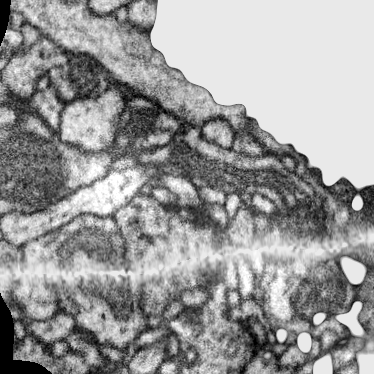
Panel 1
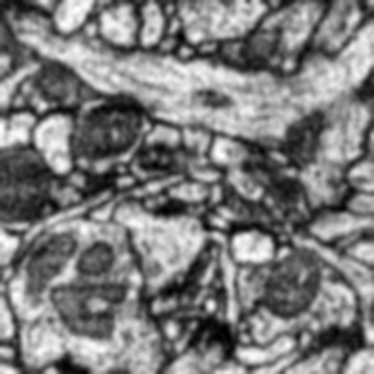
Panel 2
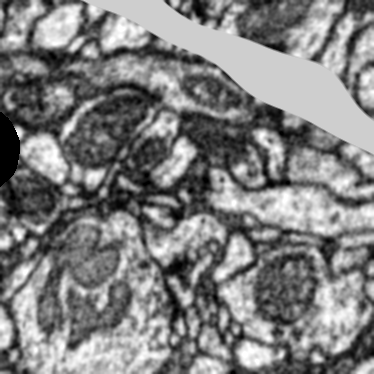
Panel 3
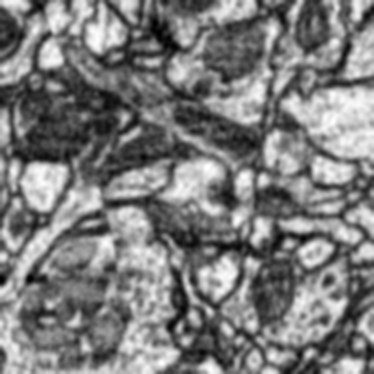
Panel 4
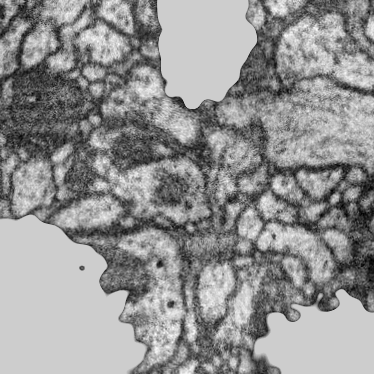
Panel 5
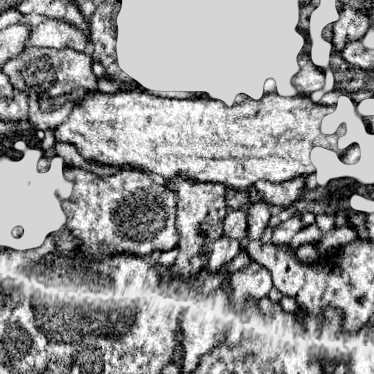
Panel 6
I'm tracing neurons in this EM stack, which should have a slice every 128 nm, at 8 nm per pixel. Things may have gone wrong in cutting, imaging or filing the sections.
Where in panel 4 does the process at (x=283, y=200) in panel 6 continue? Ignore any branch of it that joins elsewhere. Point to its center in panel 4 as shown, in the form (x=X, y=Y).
(x=325, y=172)

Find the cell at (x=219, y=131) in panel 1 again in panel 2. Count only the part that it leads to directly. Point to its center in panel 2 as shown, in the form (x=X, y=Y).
(x=196, y=143)

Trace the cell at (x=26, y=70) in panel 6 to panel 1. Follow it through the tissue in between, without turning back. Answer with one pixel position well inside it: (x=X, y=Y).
(x=148, y=13)

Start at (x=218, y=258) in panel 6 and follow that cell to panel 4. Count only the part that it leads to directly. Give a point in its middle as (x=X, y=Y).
(x=244, y=205)

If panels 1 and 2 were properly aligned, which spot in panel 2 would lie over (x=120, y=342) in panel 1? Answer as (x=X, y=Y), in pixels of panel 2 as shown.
(x=102, y=349)

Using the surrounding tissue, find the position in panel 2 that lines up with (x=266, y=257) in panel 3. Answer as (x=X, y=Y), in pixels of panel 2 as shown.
(x=265, y=263)

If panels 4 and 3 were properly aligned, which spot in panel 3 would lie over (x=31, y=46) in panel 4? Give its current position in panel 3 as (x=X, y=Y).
(x=11, y=39)

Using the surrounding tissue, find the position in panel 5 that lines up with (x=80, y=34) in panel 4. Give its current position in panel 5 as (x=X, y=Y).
(x=82, y=46)

